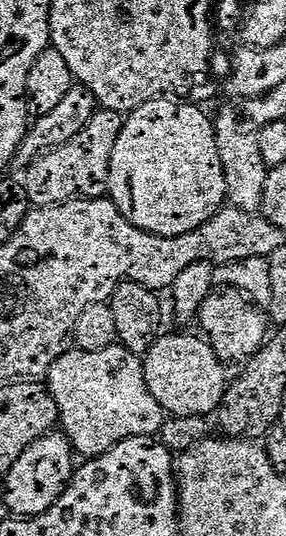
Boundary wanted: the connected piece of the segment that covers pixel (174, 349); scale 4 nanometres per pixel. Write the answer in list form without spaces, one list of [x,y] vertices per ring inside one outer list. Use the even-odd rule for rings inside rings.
[[[197,333],[165,334],[155,338],[150,345],[150,351],[144,356],[142,367],[148,392],[156,396],[156,400],[167,415],[175,418],[205,419],[208,414],[213,415],[228,385],[227,367],[222,359],[216,356],[216,352],[205,337]]]

